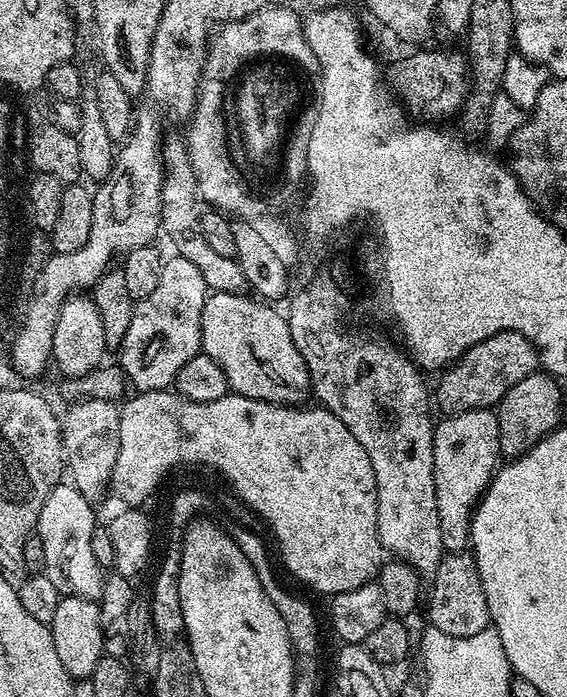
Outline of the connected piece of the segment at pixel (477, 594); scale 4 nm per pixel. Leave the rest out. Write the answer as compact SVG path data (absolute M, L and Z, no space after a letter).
M467 551L449 552L444 559L440 561L438 570L430 577L432 589L427 589L426 604L428 600L428 621L427 623L433 628L442 630L442 634L451 636L466 637L470 634L478 634L482 630L490 627L490 610L486 602L486 594L482 590L480 575L476 569L476 559Z

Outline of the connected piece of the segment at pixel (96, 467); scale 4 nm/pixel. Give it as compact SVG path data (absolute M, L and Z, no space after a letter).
M82 400L71 405L72 408L62 416L62 439L66 468L71 483L86 499L95 501L96 495L112 478L112 468L120 449L120 429L122 412L111 400Z

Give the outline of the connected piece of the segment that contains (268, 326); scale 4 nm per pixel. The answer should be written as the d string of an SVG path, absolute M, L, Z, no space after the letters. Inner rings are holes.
M212 292L202 306L202 330L200 346L203 355L214 358L228 379L229 389L237 396L245 396L261 404L283 404L300 406L309 399L312 383L306 370L306 362L302 362L302 354L298 354L298 346L294 346L294 338L290 338L288 321L283 315L275 312L271 303L251 295L244 296L237 292Z

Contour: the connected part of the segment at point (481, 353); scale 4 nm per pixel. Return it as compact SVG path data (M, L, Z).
M499 332L488 336L482 342L470 346L457 360L453 360L439 373L440 381L434 384L434 404L444 414L472 411L475 408L489 408L500 400L522 378L537 371L536 348L522 334Z

